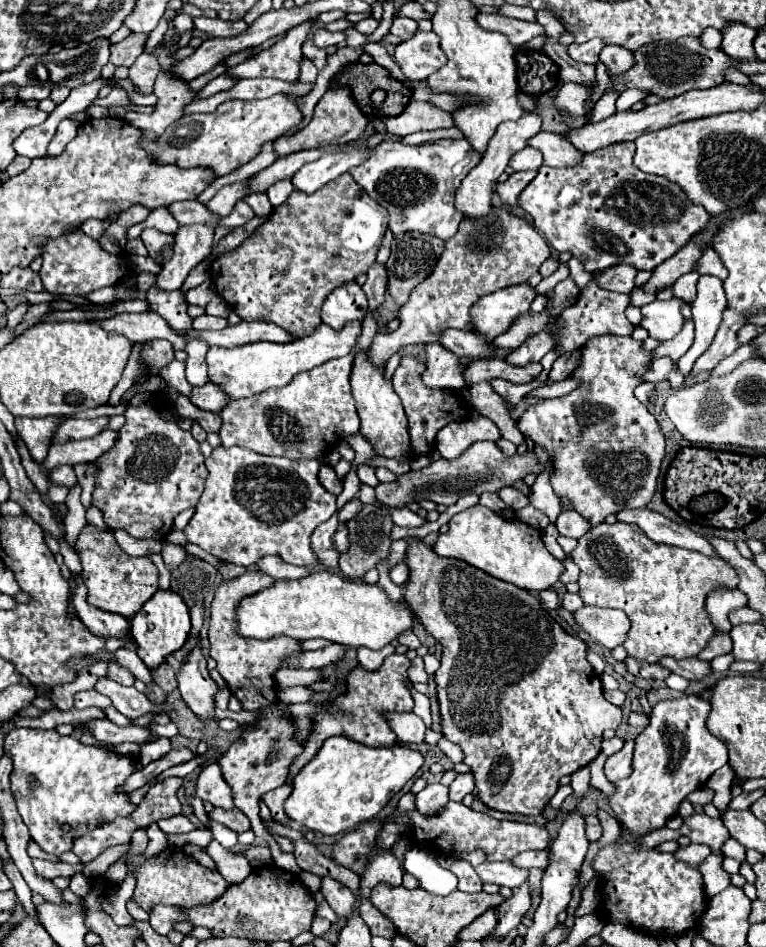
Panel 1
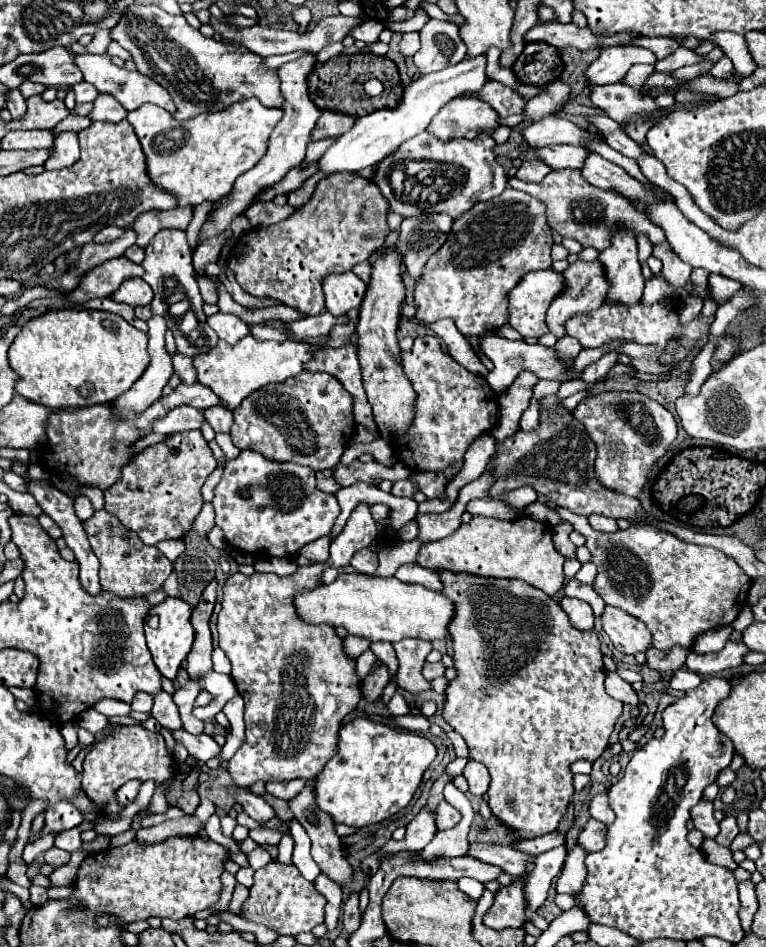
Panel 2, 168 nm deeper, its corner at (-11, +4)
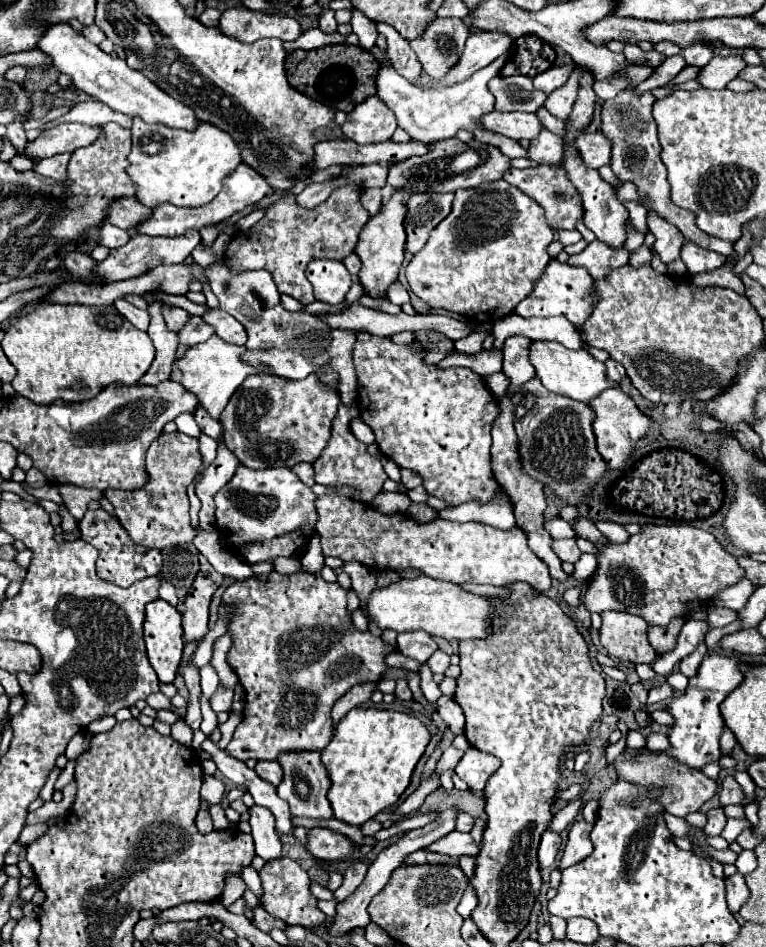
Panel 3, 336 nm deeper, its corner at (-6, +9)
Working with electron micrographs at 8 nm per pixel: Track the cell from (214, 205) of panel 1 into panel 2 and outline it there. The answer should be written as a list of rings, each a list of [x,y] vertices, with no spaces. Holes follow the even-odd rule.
[[[306,54],[306,56],[302,56],[300,60],[288,62],[288,64],[284,64],[284,66],[278,68],[278,76],[280,76],[280,82],[282,82],[282,96],[284,96],[284,106],[282,106],[284,116],[282,116],[282,120],[278,122],[278,126],[274,128],[274,132],[272,132],[272,136],[270,136],[268,152],[266,152],[266,156],[264,156],[252,170],[248,170],[246,174],[242,174],[242,176],[236,180],[232,192],[226,196],[226,200],[220,204],[220,208],[212,214],[210,222],[206,222],[206,224],[202,226],[202,236],[200,236],[200,240],[218,236],[218,234],[222,234],[224,230],[228,230],[228,228],[230,228],[230,222],[232,222],[236,216],[244,214],[246,206],[250,206],[250,204],[254,202],[254,198],[256,198],[262,190],[266,190],[266,188],[270,188],[272,184],[276,184],[278,180],[282,180],[282,178],[286,176],[286,172],[288,172],[292,166],[296,166],[296,164],[300,164],[300,162],[304,160],[304,156],[306,156],[306,146],[308,146],[308,142],[310,142],[310,134],[312,134],[312,130],[314,130],[314,126],[316,126],[316,122],[318,122],[318,118],[320,118],[320,110],[314,106],[314,102],[310,102],[310,94],[308,94],[308,90],[306,90],[306,76],[308,76],[310,70],[314,68],[314,62],[316,62],[316,58],[314,58],[312,54]]]

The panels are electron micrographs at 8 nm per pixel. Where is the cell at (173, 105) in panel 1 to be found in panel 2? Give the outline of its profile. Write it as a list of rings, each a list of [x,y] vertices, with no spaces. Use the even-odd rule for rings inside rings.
[[[134,2],[134,6],[122,14],[118,26],[110,30],[110,36],[132,54],[140,74],[154,78],[168,90],[178,108],[172,114],[176,120],[192,118],[192,110],[222,112],[246,98],[258,98],[268,108],[282,108],[278,72],[264,68],[264,58],[258,58],[258,54],[244,46],[202,36],[182,14],[176,16],[158,6],[142,6]]]

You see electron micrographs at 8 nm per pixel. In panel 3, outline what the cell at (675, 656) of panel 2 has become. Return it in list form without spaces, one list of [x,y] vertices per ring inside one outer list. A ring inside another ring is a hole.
[[[673,619],[671,625],[667,625],[667,627],[649,627],[649,631],[647,631],[649,643],[657,655],[663,655],[663,653],[675,649],[683,623],[685,623],[685,619]]]

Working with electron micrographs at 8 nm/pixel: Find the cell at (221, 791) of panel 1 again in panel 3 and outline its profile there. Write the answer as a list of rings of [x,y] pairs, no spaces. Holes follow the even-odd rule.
[[[253,805],[249,809],[249,823],[253,827],[253,839],[255,839],[255,851],[265,861],[281,857],[281,839],[275,833],[275,821],[273,813],[261,805]]]

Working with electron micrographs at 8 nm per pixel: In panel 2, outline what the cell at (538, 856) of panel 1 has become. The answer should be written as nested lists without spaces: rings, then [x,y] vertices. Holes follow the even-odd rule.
[[[470,844],[468,856],[480,862],[490,862],[492,866],[498,866],[510,876],[528,874],[532,868],[532,860],[526,852],[514,850],[512,846],[504,844]]]

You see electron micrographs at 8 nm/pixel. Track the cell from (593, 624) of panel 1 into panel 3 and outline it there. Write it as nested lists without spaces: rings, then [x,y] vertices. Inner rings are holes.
[[[607,611],[601,615],[601,643],[611,657],[631,663],[653,663],[655,651],[647,641],[647,623],[641,617]]]

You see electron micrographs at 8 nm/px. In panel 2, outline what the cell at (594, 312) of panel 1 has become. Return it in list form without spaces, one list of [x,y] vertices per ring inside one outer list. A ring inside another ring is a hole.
[[[618,230],[610,240],[610,248],[600,252],[600,262],[606,268],[610,290],[606,300],[634,304],[642,298],[644,276],[638,262],[636,238],[630,230]]]

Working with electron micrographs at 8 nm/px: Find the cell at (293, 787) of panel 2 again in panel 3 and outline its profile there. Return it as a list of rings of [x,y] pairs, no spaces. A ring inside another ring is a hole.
[[[259,761],[257,763],[257,767],[255,767],[255,773],[263,779],[263,781],[267,781],[267,783],[271,783],[271,785],[279,785],[281,783],[281,779],[283,779],[283,769],[281,769],[281,765],[277,763],[277,761]]]

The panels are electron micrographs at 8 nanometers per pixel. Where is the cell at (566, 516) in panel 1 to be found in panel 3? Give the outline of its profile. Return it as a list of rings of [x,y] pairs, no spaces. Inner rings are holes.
[[[597,521],[595,527],[597,527],[607,539],[611,539],[611,541],[615,541],[615,543],[621,543],[621,541],[629,539],[629,533],[627,533],[619,523],[613,523],[613,521]]]

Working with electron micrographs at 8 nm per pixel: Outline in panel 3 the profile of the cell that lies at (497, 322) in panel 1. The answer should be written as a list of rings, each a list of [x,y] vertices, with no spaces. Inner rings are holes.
[[[553,259],[553,261],[549,261],[549,265],[541,273],[541,277],[535,281],[533,291],[517,305],[515,313],[525,319],[565,315],[565,319],[569,319],[577,327],[577,325],[585,323],[585,319],[589,319],[589,313],[593,309],[595,299],[591,297],[591,289],[593,289],[593,279],[589,277],[589,273],[583,267],[571,267],[567,263],[559,263]]]

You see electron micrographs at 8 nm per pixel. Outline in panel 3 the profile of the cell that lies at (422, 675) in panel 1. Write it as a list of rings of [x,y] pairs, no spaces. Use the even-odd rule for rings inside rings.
[[[435,651],[427,663],[433,673],[445,673],[445,669],[449,667],[449,655],[443,651]]]

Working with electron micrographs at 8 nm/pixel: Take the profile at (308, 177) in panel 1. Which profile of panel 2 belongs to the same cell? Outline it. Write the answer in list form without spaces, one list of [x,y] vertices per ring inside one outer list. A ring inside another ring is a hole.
[[[486,54],[480,58],[464,58],[456,66],[448,66],[434,74],[424,74],[404,88],[402,102],[394,110],[374,110],[374,114],[356,118],[354,126],[342,134],[318,160],[322,172],[356,172],[378,164],[402,142],[426,130],[432,116],[452,98],[464,92],[478,92],[486,82]]]

